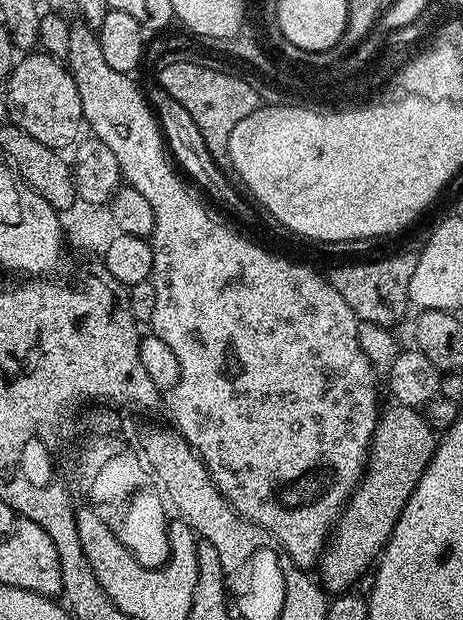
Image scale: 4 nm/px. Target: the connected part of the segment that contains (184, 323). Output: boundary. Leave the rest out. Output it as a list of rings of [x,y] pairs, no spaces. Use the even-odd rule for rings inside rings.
[[[83,23],[72,25],[70,51],[66,64],[68,72],[72,74],[74,83],[78,87],[84,120],[87,128],[92,128],[91,136],[114,151],[121,178],[127,185],[134,187],[134,191],[140,192],[146,198],[146,203],[150,203],[150,211],[154,211],[154,231],[150,238],[154,251],[154,267],[150,280],[155,290],[155,308],[150,328],[158,339],[162,339],[162,343],[166,343],[166,347],[170,347],[170,351],[174,351],[180,368],[178,383],[166,397],[166,409],[168,405],[168,413],[173,421],[171,424],[204,460],[204,465],[210,471],[218,491],[222,491],[222,495],[238,510],[241,517],[270,531],[270,535],[274,535],[277,546],[288,553],[290,559],[294,559],[294,563],[298,563],[301,569],[311,570],[319,562],[320,554],[328,544],[333,525],[340,518],[341,511],[344,510],[352,497],[352,492],[360,483],[366,462],[370,457],[376,423],[380,420],[382,412],[382,404],[380,405],[379,399],[376,398],[378,373],[367,358],[360,342],[361,322],[354,315],[354,311],[350,311],[350,303],[346,303],[346,299],[342,299],[342,295],[334,291],[334,287],[323,272],[315,273],[308,265],[287,261],[286,258],[279,257],[278,254],[271,253],[260,245],[255,245],[250,238],[235,233],[230,226],[223,225],[218,218],[212,217],[211,211],[200,202],[201,190],[189,178],[178,172],[166,148],[164,135],[160,131],[159,123],[156,122],[156,115],[152,112],[152,106],[148,104],[145,90],[143,88],[140,90],[132,82],[133,78],[129,74],[114,71],[114,67],[106,63],[97,30],[93,26]]]

